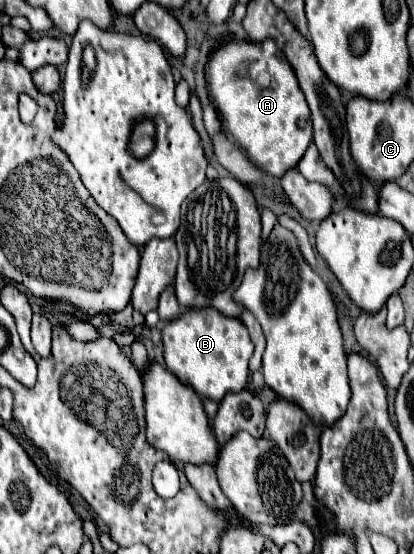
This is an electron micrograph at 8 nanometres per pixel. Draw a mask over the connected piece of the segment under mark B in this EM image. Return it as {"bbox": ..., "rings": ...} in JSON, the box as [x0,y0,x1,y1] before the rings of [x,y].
{"bbox":[163,308,253,402],"rings":[[[187,308],[179,318],[163,328],[163,354],[167,370],[177,376],[183,384],[189,384],[199,396],[211,398],[215,402],[223,400],[227,392],[239,392],[247,386],[249,378],[249,358],[253,354],[253,342],[247,328],[239,318],[223,316],[213,308]]]}

